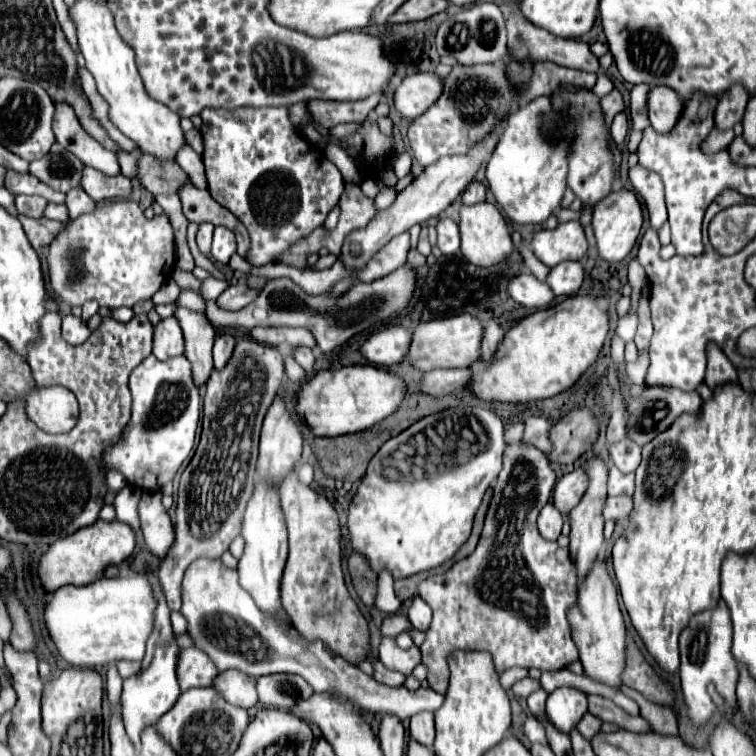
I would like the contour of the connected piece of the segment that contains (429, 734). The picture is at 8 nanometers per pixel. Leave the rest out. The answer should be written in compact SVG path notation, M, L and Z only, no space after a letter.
M417 713L411 717L409 723L409 737L427 749L433 749L433 739L435 739L435 723L433 723L433 713Z

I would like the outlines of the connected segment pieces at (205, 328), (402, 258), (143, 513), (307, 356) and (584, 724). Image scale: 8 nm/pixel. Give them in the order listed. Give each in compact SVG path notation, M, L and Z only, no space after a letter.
M179 301L175 303L175 317L183 329L185 357L191 361L195 383L201 387L213 371L211 347L215 341L215 329L201 311L185 309Z
M401 233L397 237L393 237L367 265L363 271L357 273L357 277L365 283L371 283L375 279L381 279L389 273L393 273L395 269L403 267L407 263L407 253L411 249L411 237L409 233Z
M143 493L139 501L139 521L141 531L145 535L147 547L157 555L163 557L173 541L173 525L167 511L161 505L161 493Z
M299 347L299 349L295 349L295 361L307 371L309 377L315 375L315 369L313 369L313 365L315 365L315 355L313 355L313 351L311 351L309 347Z
M585 715L583 717L583 721L579 721L579 725L577 725L577 731L587 739L587 741L591 741L597 733L599 733L599 727L601 727L601 723L597 721L597 717L593 717L593 715Z

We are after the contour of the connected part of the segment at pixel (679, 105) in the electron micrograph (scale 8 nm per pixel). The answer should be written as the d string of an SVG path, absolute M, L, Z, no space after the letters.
M653 87L647 99L647 111L651 127L659 133L667 133L673 129L679 119L679 109L683 109L683 99L673 89Z

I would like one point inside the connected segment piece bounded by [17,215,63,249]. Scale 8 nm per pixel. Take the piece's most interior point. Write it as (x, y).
(40, 231)

